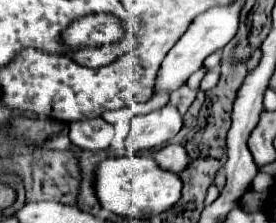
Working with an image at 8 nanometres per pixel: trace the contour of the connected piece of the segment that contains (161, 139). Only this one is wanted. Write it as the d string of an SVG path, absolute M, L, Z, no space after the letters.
M164 105L146 115L136 115L130 123L130 133L126 147L130 153L140 153L148 149L162 147L168 143L182 127L182 115L174 105Z

